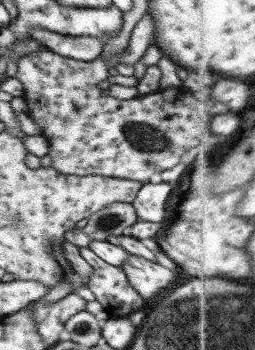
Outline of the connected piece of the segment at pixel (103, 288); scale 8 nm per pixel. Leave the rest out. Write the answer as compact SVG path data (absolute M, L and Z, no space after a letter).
M81 247L80 254L93 267L93 272L88 277L88 287L103 307L103 318L129 316L145 307L146 300L129 283L122 267L103 261L88 247Z

